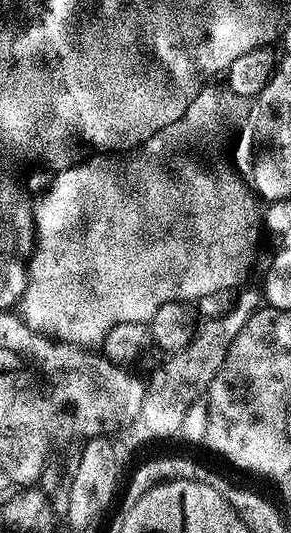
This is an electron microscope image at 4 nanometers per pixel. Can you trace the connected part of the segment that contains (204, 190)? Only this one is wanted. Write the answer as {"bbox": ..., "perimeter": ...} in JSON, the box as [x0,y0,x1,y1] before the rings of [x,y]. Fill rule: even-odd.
{"bbox":[18,103,262,347],"perimeter":[[[190,103],[182,119],[170,123],[170,127],[162,127],[162,131],[146,139],[146,143],[142,143],[137,149],[123,155],[88,155],[77,164],[61,168],[57,172],[60,174],[49,183],[48,190],[37,199],[32,209],[34,244],[26,261],[27,281],[18,300],[19,316],[23,317],[32,331],[54,341],[65,341],[68,345],[100,347],[103,346],[106,335],[110,335],[110,331],[114,331],[118,323],[151,322],[154,311],[158,311],[162,303],[196,303],[202,295],[210,295],[223,289],[235,290],[243,286],[252,269],[252,260],[256,257],[256,240],[262,237],[262,205],[252,186],[236,172],[229,154],[228,157],[224,154],[227,145],[229,148],[230,138],[224,131],[222,135],[212,135],[210,117],[206,117],[196,104]]]}

